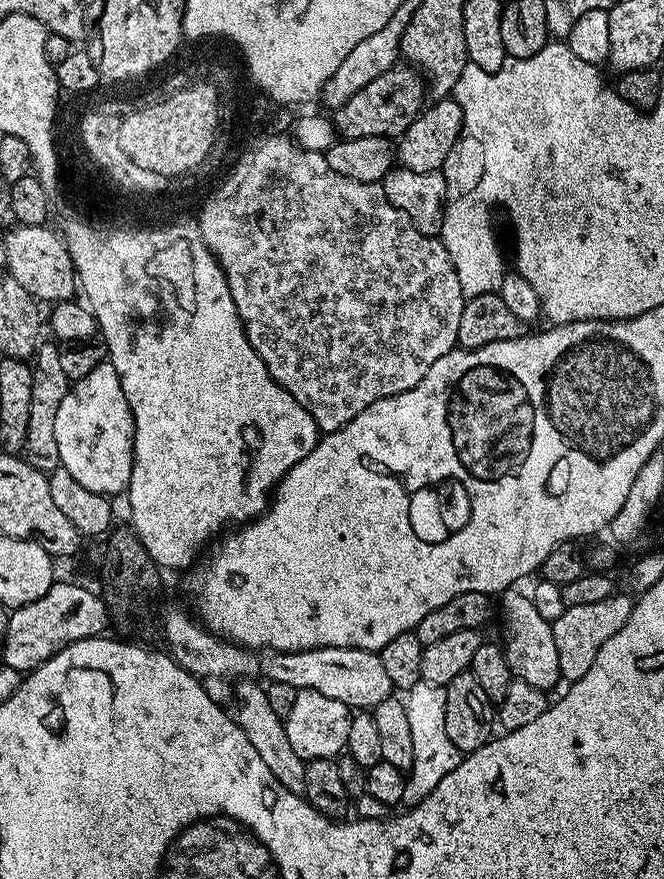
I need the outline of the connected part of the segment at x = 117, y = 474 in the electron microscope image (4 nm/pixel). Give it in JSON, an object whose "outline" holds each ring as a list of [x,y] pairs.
{"outline":[[[105,362],[95,366],[90,374],[86,374],[69,387],[66,398],[62,398],[62,406],[58,406],[58,414],[54,418],[54,438],[58,442],[60,467],[70,470],[70,474],[74,474],[74,479],[82,482],[86,490],[94,490],[94,494],[112,498],[115,497],[115,492],[123,493],[127,489],[134,450],[134,418],[126,402],[118,370],[114,370],[112,363]]]}

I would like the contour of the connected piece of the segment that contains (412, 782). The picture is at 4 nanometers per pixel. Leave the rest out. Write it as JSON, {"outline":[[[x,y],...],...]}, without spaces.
{"outline":[[[428,682],[418,683],[407,691],[405,708],[409,719],[410,734],[414,743],[414,766],[405,777],[403,798],[405,807],[412,807],[434,790],[438,783],[460,764],[462,753],[446,737],[446,687]]]}

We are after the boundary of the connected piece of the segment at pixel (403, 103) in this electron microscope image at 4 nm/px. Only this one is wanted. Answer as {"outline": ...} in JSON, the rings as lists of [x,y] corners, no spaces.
{"outline":[[[396,65],[358,90],[350,101],[333,111],[332,121],[341,139],[386,137],[394,140],[414,122],[426,107],[426,81],[415,68]]]}

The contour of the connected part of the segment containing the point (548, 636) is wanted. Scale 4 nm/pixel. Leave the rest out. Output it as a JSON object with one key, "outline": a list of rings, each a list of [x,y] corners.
{"outline":[[[513,586],[499,595],[496,614],[500,616],[501,647],[507,658],[507,665],[515,679],[529,682],[530,686],[544,691],[551,691],[561,681],[558,666],[558,650],[554,641],[551,623],[543,618],[536,609],[531,595],[520,592]]]}

